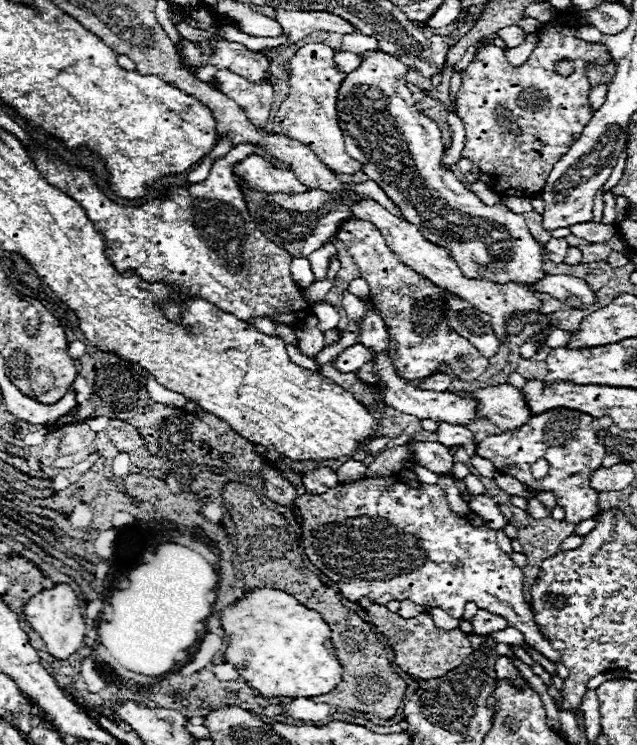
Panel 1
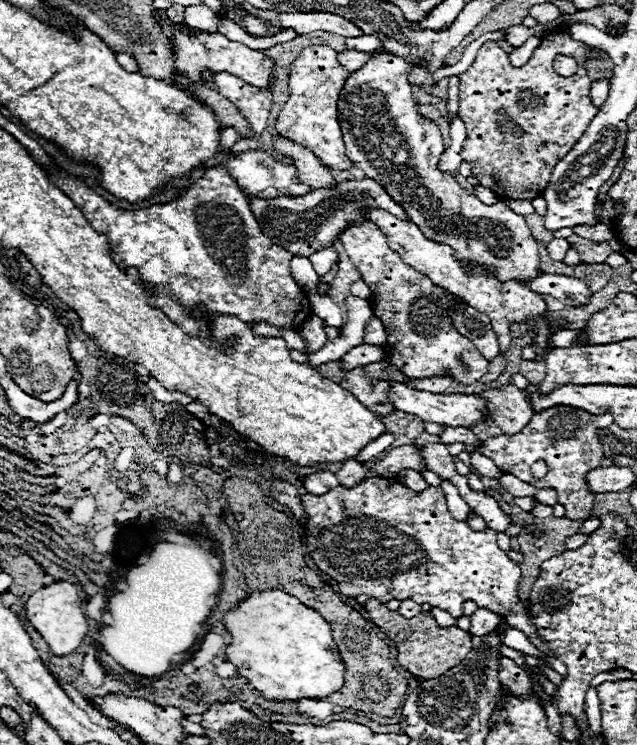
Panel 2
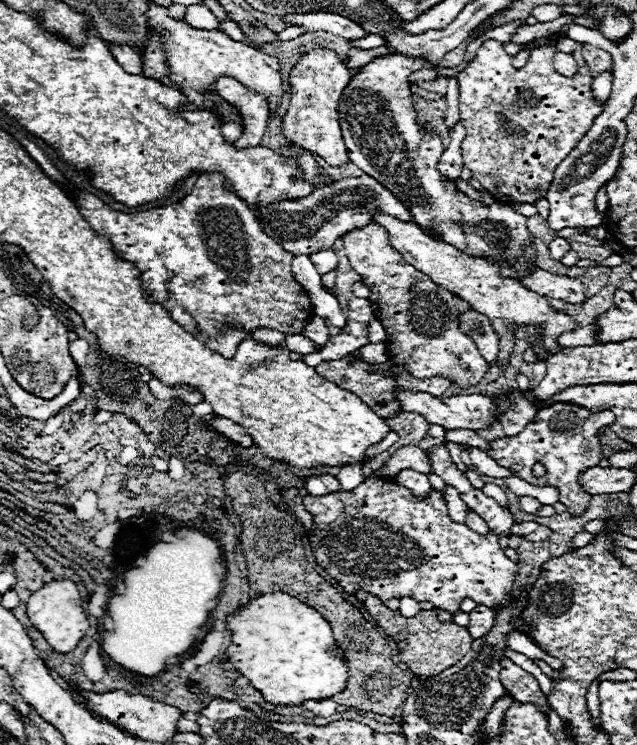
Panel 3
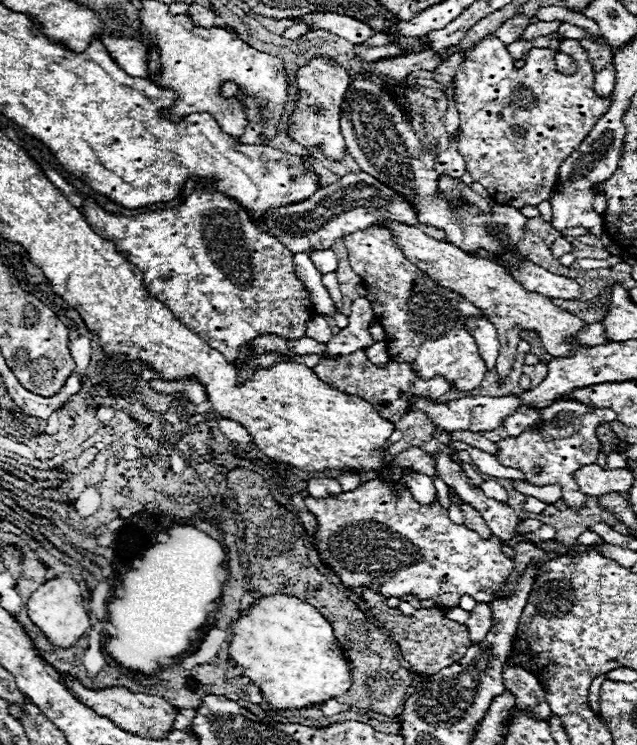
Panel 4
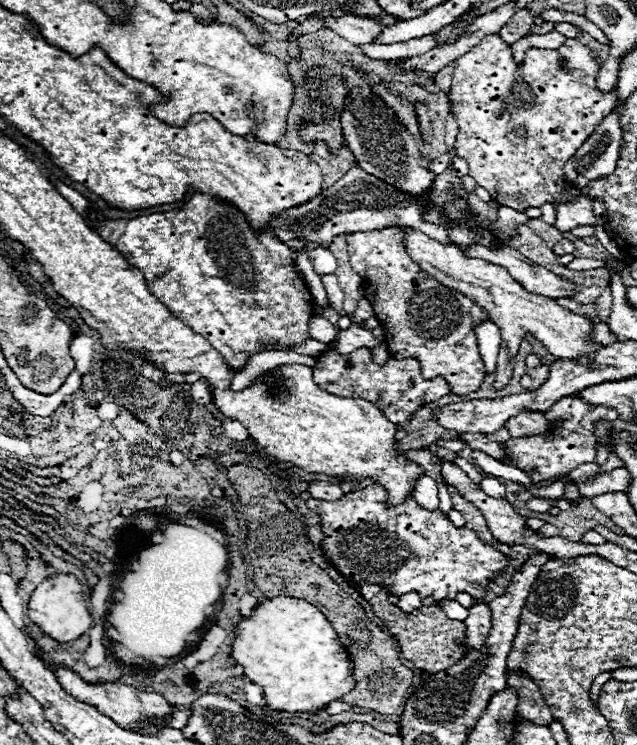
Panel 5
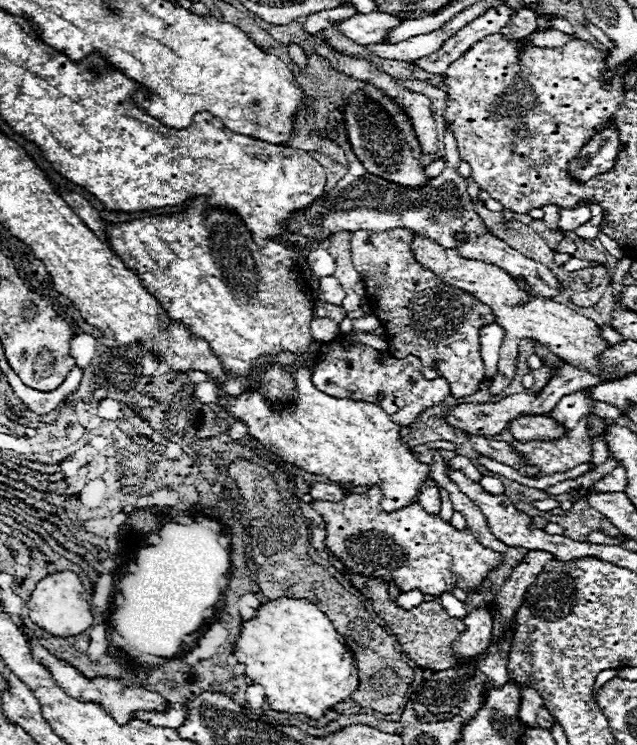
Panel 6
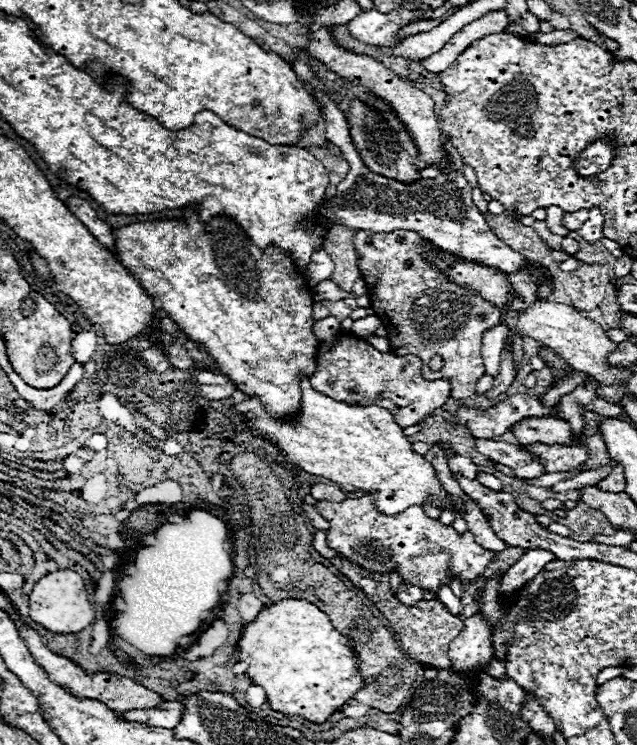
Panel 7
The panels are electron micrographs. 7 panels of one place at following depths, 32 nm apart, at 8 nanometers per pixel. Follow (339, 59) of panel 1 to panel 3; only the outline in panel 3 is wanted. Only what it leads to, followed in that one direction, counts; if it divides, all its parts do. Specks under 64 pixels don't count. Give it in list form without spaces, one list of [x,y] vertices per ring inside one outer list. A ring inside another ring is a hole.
[[[384,46],[372,48],[372,50],[352,48],[352,50],[348,52],[348,56],[346,56],[346,60],[342,60],[342,62],[344,62],[344,66],[348,66],[350,70],[358,70],[358,68],[362,68],[364,64],[368,64],[370,60],[374,60],[376,56],[384,56],[384,54],[392,54],[392,50],[390,50],[390,48],[384,48]]]

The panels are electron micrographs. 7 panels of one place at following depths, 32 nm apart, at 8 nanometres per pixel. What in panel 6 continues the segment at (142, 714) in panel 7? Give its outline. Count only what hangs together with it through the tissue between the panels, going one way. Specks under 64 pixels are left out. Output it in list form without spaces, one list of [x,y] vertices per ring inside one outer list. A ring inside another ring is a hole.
[[[170,710],[166,714],[156,714],[156,712],[138,712],[138,720],[150,722],[154,726],[168,726],[168,728],[180,728],[186,720],[186,710]]]

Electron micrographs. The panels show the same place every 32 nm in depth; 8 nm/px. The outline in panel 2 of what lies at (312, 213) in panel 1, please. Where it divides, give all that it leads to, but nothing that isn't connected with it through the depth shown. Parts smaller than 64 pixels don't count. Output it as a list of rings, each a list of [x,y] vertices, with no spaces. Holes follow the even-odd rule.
[[[372,178],[364,180],[352,180],[352,182],[340,182],[332,190],[316,188],[304,196],[280,196],[280,198],[250,198],[250,210],[256,216],[256,222],[260,224],[260,230],[274,242],[280,244],[284,250],[292,252],[294,256],[310,256],[320,248],[330,246],[338,234],[352,222],[362,222],[364,218],[356,212],[360,206],[380,206],[386,212],[392,212],[400,220],[406,220],[404,210],[400,204],[396,204],[388,192]]]

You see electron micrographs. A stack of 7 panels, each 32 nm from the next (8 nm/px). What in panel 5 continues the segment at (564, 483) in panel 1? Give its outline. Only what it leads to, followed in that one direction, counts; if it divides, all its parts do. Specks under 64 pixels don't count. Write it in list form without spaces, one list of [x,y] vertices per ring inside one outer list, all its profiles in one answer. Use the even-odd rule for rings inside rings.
[[[564,396],[548,412],[544,412],[544,418],[552,424],[552,428],[556,428],[556,432],[552,432],[552,436],[524,436],[524,438],[510,438],[510,440],[502,442],[506,448],[506,454],[510,456],[508,460],[504,460],[504,464],[524,470],[528,474],[528,478],[536,484],[560,476],[560,482],[566,482],[564,498],[570,504],[578,504],[582,500],[582,496],[578,494],[578,486],[574,484],[574,480],[568,478],[568,474],[574,468],[578,468],[580,464],[594,462],[596,444],[598,444],[598,440],[592,432],[594,422],[598,422],[598,420],[612,422],[618,418],[618,412],[608,406],[590,406],[584,400],[580,400],[578,396]]]

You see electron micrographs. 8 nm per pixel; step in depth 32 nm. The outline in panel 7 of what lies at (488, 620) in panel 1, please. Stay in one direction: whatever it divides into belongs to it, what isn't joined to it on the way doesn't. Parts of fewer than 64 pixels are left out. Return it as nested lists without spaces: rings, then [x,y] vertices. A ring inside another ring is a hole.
[[[476,612],[474,616],[464,620],[464,632],[460,632],[450,642],[452,670],[462,672],[476,672],[480,670],[480,664],[486,662],[490,652],[490,626],[482,612]]]

